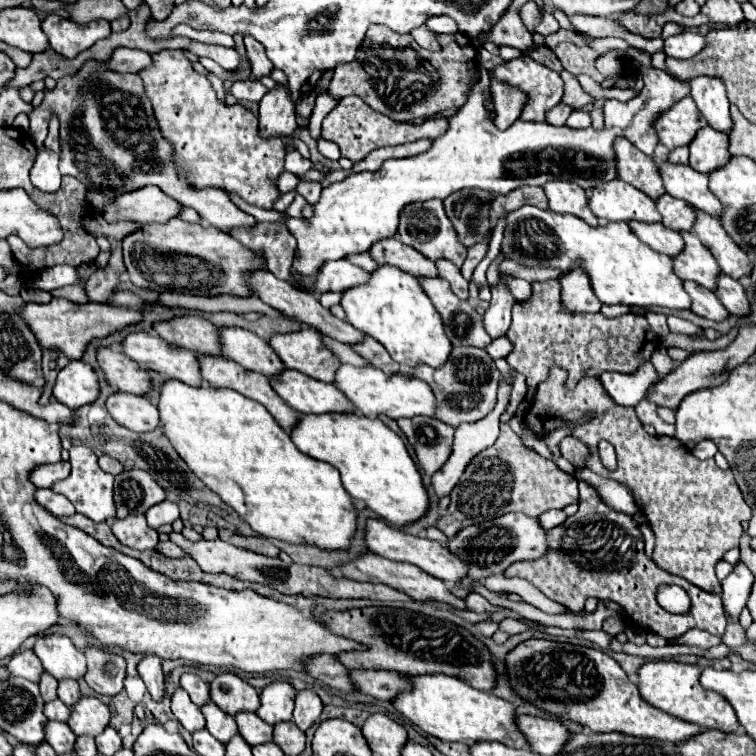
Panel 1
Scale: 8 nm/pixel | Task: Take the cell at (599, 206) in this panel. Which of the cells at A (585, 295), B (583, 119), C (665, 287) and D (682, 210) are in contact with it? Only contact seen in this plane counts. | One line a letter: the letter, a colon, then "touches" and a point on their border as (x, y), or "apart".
A: apart
B: apart
C: touches (614, 221)
D: touches (657, 210)

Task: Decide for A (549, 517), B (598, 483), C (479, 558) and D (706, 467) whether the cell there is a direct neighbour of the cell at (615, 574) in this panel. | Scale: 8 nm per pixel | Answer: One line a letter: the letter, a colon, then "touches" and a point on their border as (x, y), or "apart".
A: touches (556, 525)
B: touches (605, 503)
C: touches (530, 559)
D: touches (683, 577)

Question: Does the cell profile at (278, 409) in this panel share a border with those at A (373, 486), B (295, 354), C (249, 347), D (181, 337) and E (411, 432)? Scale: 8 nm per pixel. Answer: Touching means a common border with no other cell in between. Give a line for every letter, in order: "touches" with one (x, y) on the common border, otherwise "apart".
A: touches (295, 423)
B: apart
C: touches (243, 366)
D: touches (207, 354)
E: apart

